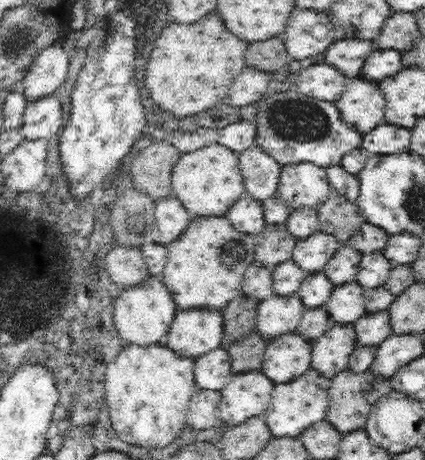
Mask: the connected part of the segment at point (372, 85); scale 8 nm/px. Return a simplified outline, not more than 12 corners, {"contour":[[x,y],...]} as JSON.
{"contour":[[348,80],[334,106],[361,138],[384,123],[378,83]]}

